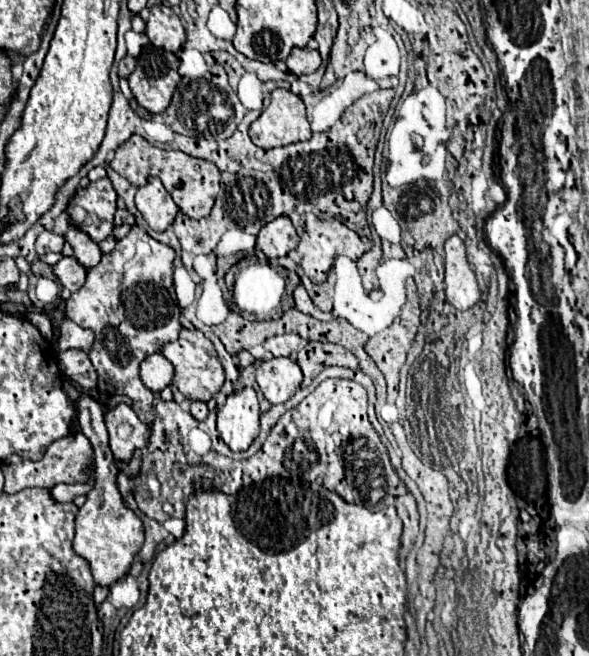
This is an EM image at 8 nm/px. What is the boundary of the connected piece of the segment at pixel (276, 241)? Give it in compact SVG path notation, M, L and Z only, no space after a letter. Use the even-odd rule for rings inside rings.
M280 216L268 222L260 234L256 246L266 254L266 258L286 256L290 250L298 246L298 234L288 216Z

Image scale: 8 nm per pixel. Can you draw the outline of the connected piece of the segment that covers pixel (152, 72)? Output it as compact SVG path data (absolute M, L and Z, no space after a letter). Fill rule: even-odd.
M152 44L144 46L136 70L128 76L130 90L140 106L152 114L160 114L168 108L170 98L180 82L180 60Z

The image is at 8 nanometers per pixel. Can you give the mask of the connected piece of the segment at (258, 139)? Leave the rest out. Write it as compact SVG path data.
M276 88L270 106L250 124L250 138L256 146L270 150L292 142L310 140L312 130L300 96Z

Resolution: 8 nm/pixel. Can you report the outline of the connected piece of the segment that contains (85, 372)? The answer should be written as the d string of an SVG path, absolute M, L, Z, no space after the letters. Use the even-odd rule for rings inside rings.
M66 350L64 354L58 356L60 360L60 370L76 380L84 390L94 390L96 388L96 370L84 350Z

